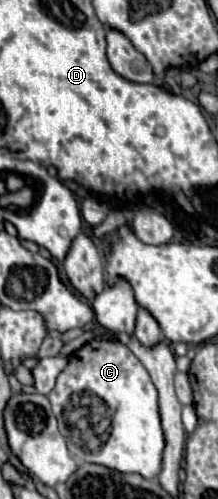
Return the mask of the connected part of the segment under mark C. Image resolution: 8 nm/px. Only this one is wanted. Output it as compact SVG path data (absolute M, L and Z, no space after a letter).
M95 338L69 356L67 368L59 374L55 388L47 396L59 420L59 430L67 440L69 452L79 462L101 464L119 472L137 472L143 478L157 478L163 464L165 434L159 414L159 394L137 356L119 340Z

